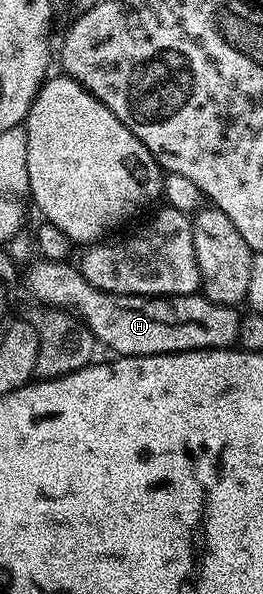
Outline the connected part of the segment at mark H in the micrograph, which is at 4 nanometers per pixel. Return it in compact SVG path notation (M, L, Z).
M37 258L29 266L29 273L26 276L24 273L23 284L29 287L30 294L39 303L46 304L44 306L46 309L73 313L81 323L89 327L90 334L100 347L102 344L103 347L110 348L118 357L166 356L172 352L198 352L204 348L232 348L237 344L242 313L228 304L212 304L203 294L150 297L115 294L91 286L91 282L87 282L80 267L73 262Z

